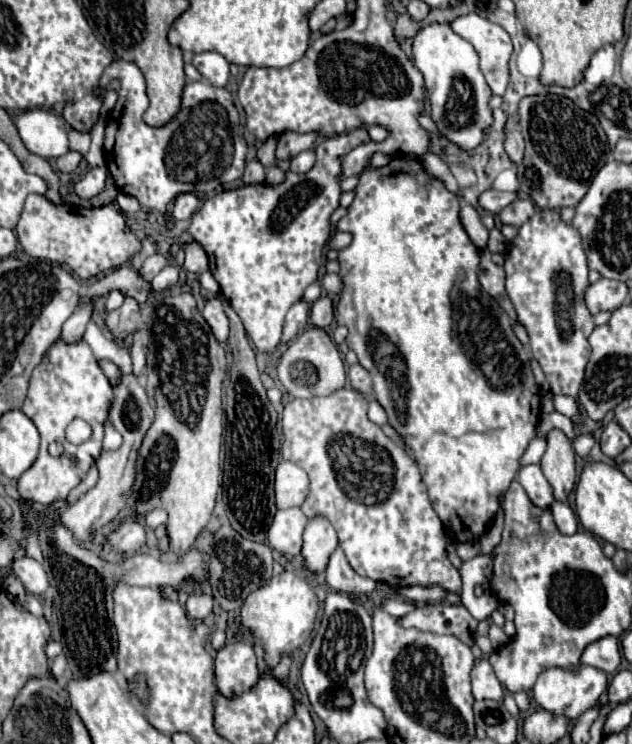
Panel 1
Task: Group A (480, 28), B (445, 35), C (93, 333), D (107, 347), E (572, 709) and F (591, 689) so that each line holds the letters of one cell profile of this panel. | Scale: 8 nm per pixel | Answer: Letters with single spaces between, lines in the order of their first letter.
A
B
C D
E F

